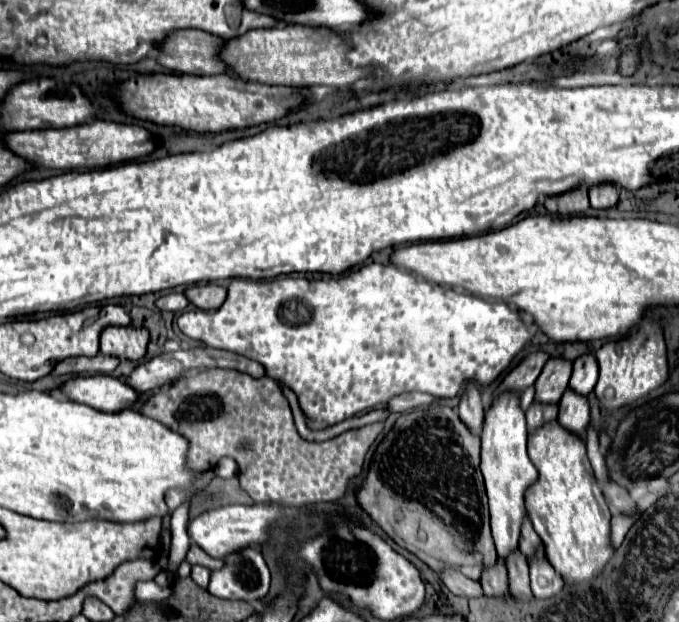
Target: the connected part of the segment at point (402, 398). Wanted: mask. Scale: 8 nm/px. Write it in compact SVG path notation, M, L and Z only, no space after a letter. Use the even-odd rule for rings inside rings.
M403 392L403 394L395 396L395 398L391 398L391 402L387 402L385 408L387 408L389 412L399 412L399 414L403 414L403 412L415 410L415 408L419 408L419 406L431 406L433 402L435 402L435 398L429 396L429 394Z

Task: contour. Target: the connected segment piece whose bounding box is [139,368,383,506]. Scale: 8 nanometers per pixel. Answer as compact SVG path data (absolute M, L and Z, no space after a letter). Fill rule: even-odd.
M209 368L195 376L181 376L171 384L167 392L159 390L153 394L139 410L143 416L153 418L167 428L175 430L189 442L187 468L193 472L203 472L215 468L223 456L235 458L239 464L239 486L245 490L255 504L279 504L279 506L301 506L309 502L333 502L339 500L347 482L361 472L365 454L377 434L383 430L381 422L367 424L361 428L347 430L325 442L307 442L297 434L293 414L281 388L267 376L253 378L237 370Z

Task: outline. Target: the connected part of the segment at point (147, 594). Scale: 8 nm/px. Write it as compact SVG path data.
M141 580L135 584L135 598L147 600L147 602L159 602L171 594L169 588L161 588L155 580Z

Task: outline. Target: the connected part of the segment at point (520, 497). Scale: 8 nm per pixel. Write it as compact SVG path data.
M501 392L493 398L491 406L485 410L483 430L481 430L481 474L485 478L485 488L489 496L491 510L491 530L497 546L497 554L505 558L519 544L521 522L527 516L525 510L525 490L537 478L537 470L527 456L527 424L525 412L519 406L517 392Z

